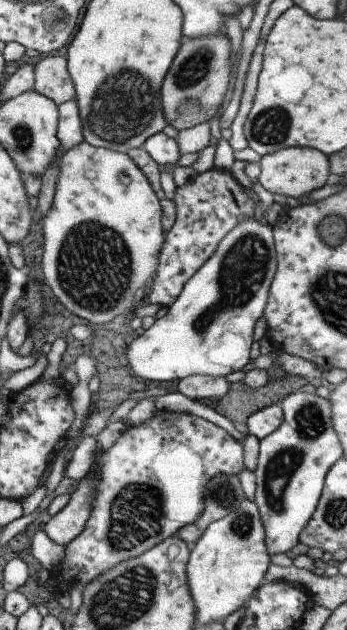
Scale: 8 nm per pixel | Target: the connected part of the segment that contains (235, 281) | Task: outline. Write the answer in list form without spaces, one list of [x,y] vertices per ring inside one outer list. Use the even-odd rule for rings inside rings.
[[[257,216],[241,220],[221,240],[216,254],[185,284],[180,298],[168,308],[167,313],[132,341],[126,358],[135,372],[133,376],[138,380],[141,377],[149,381],[172,380],[177,383],[190,375],[224,377],[244,370],[252,358],[254,328],[268,306],[278,265],[273,226],[258,222]]]

